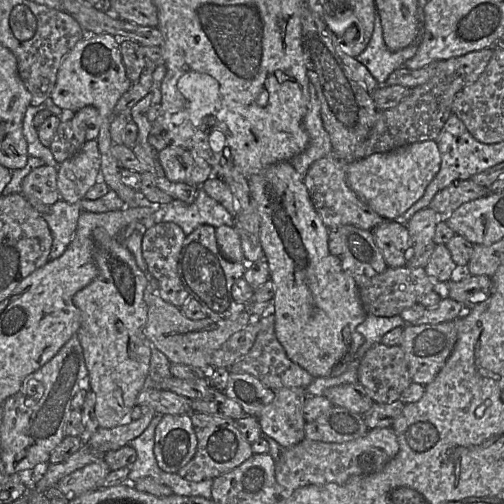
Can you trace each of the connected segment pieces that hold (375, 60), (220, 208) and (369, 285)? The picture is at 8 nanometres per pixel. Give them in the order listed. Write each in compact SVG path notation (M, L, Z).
M376 12L370 41L356 59L368 69L380 86L386 83L394 70L404 66L416 54L418 44L419 42L414 42L399 51L390 51L385 45L380 17Z
M198 188L197 197L191 204L173 199L155 213L155 223L173 222L188 236L201 225L233 227L234 218L223 205Z
M387 267L384 272L372 276L365 283L361 283L359 295L367 314L392 317L399 315L404 309L419 303L419 299L423 295L436 288L438 288L437 283L427 275L423 267Z

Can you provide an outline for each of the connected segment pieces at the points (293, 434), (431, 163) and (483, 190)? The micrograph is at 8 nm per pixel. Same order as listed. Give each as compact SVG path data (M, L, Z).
M282 388L274 392L273 401L257 418L262 434L285 449L305 439L303 405L307 395L302 388Z
M434 140L415 142L384 153L374 153L347 165L348 186L384 220L399 218L424 194L440 169Z
M471 179L455 181L436 193L428 207L440 217L445 217L462 204L487 194L487 187L480 186Z

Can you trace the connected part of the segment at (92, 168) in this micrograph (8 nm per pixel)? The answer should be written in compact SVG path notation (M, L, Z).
M88 140L71 158L57 168L57 186L61 198L70 204L85 199L86 193L100 180L101 156L97 140Z

